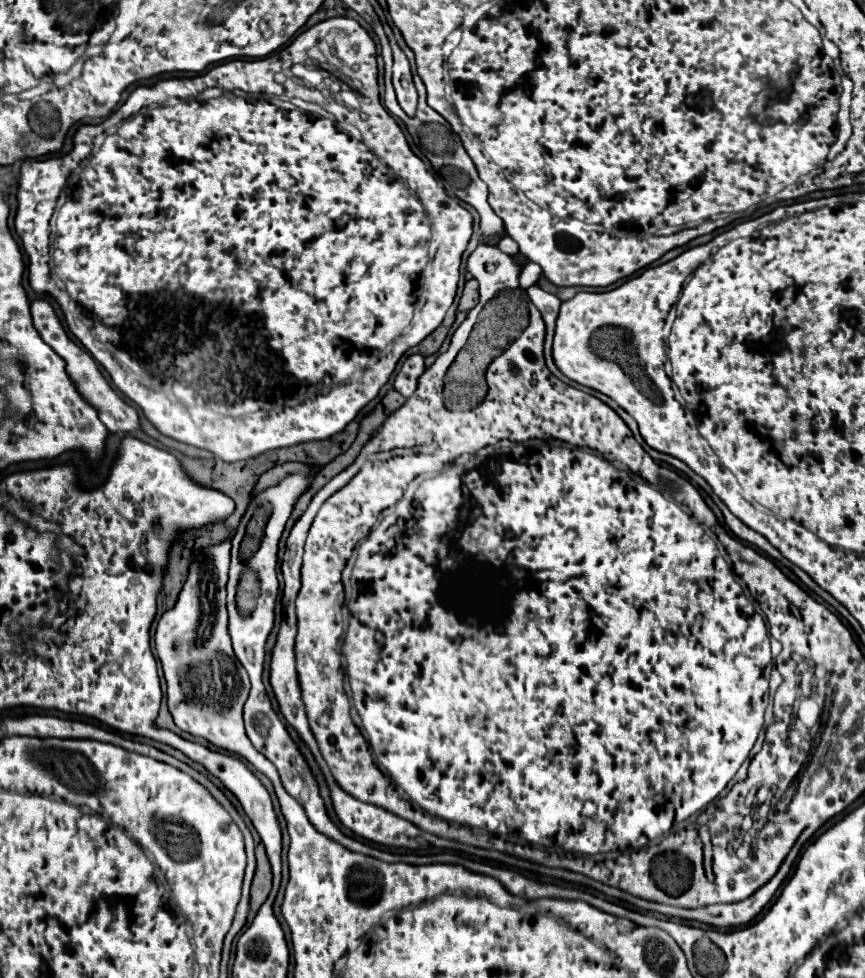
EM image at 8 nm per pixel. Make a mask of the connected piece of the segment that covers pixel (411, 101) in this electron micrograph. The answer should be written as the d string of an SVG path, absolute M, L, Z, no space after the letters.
M390 40L392 44L392 54L394 54L394 90L398 96L398 104L408 116L416 114L416 104L418 104L418 94L412 82L410 74L410 64L406 60L406 54L400 50L396 40Z

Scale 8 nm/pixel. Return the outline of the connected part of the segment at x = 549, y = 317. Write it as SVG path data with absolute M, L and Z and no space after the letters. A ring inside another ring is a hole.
M530 286L528 290L526 290L526 294L528 294L528 298L536 304L536 308L540 310L540 314L542 314L542 318L544 318L544 322L546 322L546 348L544 348L544 352L546 352L546 360L548 360L548 364L552 364L550 360L552 360L552 336L554 336L554 322L556 322L556 318L558 318L558 310L560 310L560 300L558 300L558 296L554 296L554 294L548 294L548 292L544 292L540 286Z

